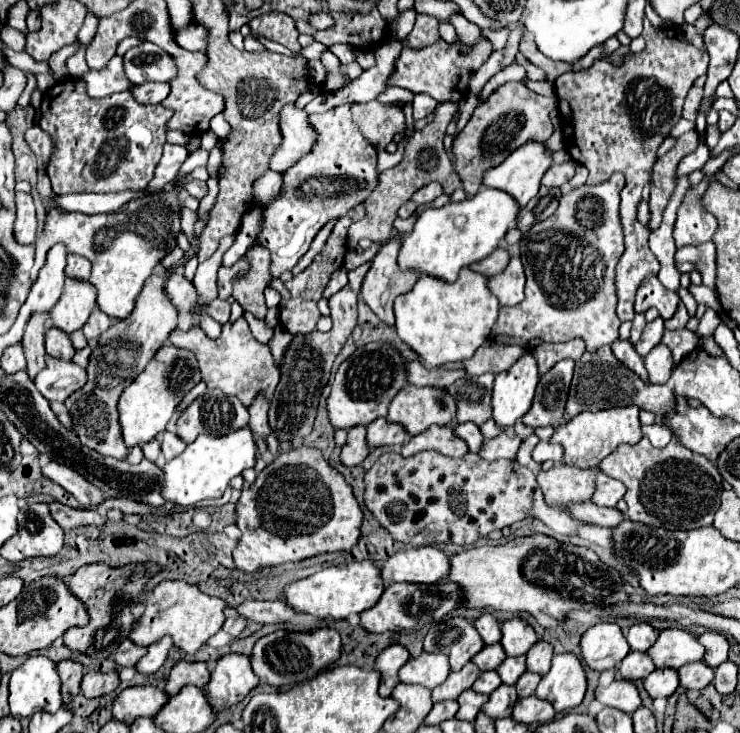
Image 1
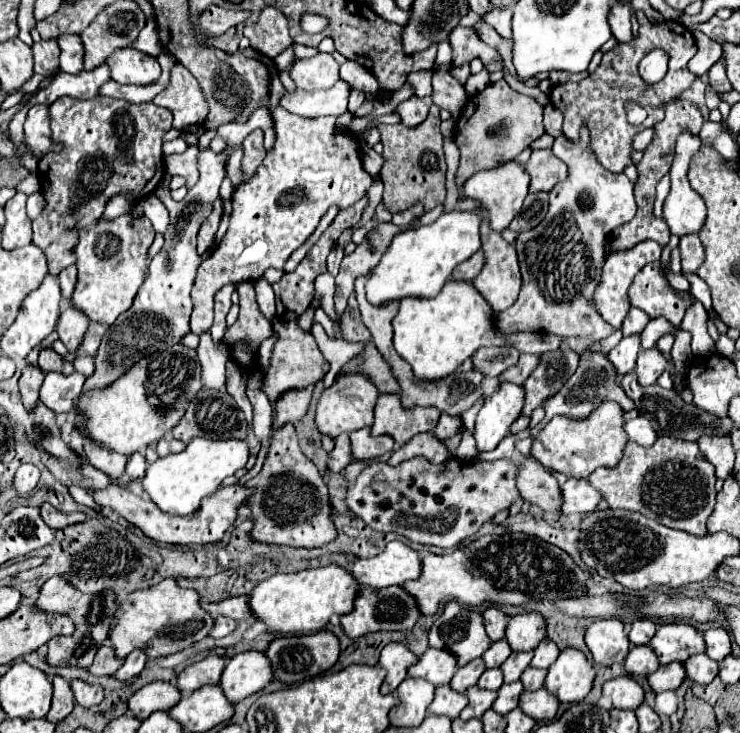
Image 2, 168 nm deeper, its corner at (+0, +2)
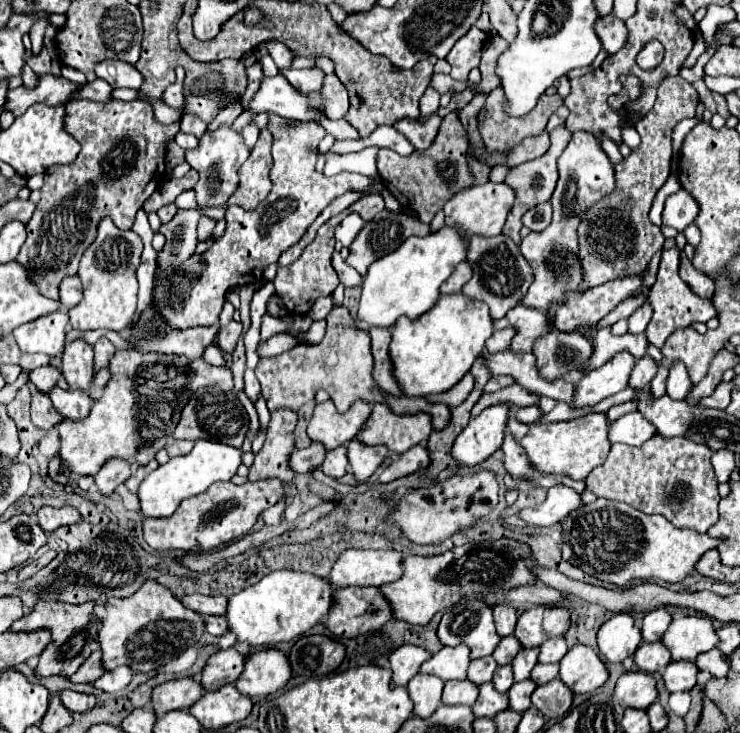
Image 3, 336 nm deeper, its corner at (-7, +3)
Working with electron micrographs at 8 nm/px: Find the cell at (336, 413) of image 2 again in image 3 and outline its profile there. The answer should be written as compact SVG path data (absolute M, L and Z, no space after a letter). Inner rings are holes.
M327 400L315 406L307 434L313 442L321 442L325 448L333 450L335 446L353 440L361 432L369 416L371 404L365 400L355 400L345 414L337 412L335 404Z

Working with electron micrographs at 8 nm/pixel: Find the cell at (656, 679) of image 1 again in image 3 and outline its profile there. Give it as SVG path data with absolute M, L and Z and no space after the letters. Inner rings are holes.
M687 660L669 662L669 666L663 670L663 680L669 692L691 690L697 684L697 664Z

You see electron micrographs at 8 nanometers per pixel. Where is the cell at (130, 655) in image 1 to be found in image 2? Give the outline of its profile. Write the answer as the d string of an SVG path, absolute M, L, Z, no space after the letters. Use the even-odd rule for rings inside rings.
M104 643L104 645L96 651L94 663L90 665L88 673L92 673L92 675L112 675L122 663L124 663L124 661L114 655L112 645L110 645L110 643Z

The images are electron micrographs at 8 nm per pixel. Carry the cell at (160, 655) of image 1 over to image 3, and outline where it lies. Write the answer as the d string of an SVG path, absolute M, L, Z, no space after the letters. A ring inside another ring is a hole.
M119 666L117 670L105 672L99 680L93 682L95 688L105 690L105 692L121 692L135 676L135 670L131 666Z

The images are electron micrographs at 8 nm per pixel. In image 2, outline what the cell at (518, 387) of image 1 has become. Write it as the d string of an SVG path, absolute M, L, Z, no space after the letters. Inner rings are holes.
M502 383L500 389L492 395L488 395L484 399L484 407L480 409L478 417L476 417L476 425L474 425L474 439L476 439L476 449L478 451L492 451L510 431L510 425L516 421L516 417L520 415L524 405L524 389L520 385L514 383Z

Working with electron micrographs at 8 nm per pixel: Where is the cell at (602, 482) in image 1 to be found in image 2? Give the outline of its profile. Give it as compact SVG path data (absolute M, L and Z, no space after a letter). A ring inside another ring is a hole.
M572 479L564 485L560 485L562 491L562 505L560 505L560 515L570 515L570 513L590 513L596 509L596 503L602 499L600 493L590 487L586 479Z

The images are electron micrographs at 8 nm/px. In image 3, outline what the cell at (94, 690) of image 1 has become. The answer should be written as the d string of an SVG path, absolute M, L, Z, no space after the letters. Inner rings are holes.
M63 690L61 698L65 702L65 708L69 708L71 712L89 712L97 704L97 696L81 694L73 690Z

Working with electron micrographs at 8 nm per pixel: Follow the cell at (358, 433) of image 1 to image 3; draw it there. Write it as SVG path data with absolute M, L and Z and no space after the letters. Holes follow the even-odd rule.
M337 446L335 450L327 452L327 458L325 462L321 464L321 470L327 474L327 476L333 476L333 478L341 478L343 474L347 474L347 448L345 446Z

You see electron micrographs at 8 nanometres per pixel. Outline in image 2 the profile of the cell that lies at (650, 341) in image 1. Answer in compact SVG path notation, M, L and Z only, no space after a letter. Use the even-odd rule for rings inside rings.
M632 335L632 337L624 337L606 357L610 359L610 363L618 375L626 375L626 373L634 371L638 351L640 351L640 337Z

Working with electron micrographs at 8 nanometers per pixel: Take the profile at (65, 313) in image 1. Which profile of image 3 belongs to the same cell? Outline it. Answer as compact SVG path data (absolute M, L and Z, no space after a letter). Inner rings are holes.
M81 338L65 344L61 370L65 372L65 378L71 388L89 390L91 378L95 374L93 372L93 346Z

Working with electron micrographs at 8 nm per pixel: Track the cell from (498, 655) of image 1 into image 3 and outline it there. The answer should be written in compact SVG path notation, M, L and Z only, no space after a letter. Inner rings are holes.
M505 636L505 638L501 638L499 646L495 648L493 658L495 658L495 662L497 662L499 666L511 664L511 660L517 656L519 650L521 650L521 644L517 642L517 638L515 638L515 636Z

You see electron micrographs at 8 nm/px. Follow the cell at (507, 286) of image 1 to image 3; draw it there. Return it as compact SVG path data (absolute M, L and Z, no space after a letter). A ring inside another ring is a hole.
M477 234L471 236L467 260L473 262L473 278L463 286L463 294L467 294L473 300L485 302L491 310L493 320L503 318L511 308L515 308L533 282L531 266L525 262L523 254L519 252L519 246L505 234L491 238Z

